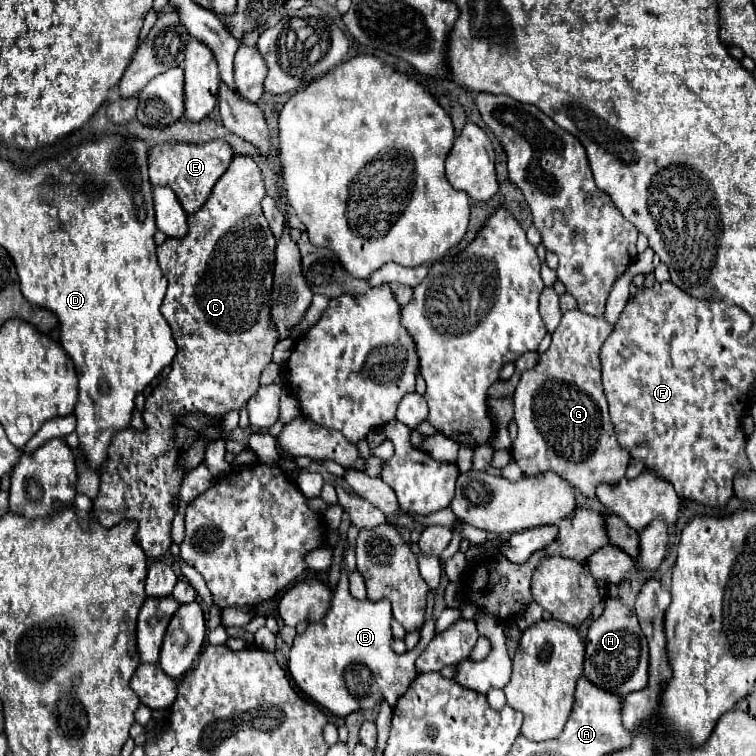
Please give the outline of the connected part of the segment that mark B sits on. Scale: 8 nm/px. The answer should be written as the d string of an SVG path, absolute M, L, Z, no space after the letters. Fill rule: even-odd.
M342 574L336 586L332 608L318 624L310 624L304 634L294 638L288 658L288 670L296 686L306 698L330 712L332 716L348 716L358 710L374 708L380 698L386 698L390 706L406 692L416 672L416 658L420 656L435 635L434 616L426 620L421 629L417 646L406 654L392 650L392 610L390 602L356 600L348 592L348 580Z

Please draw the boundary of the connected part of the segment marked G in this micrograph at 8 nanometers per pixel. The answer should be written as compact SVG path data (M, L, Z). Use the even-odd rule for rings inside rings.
M580 310L566 312L552 334L550 348L540 354L534 368L522 372L512 398L518 424L518 438L512 444L516 464L528 478L554 472L586 498L596 496L598 484L614 484L624 478L630 464L630 454L614 438L600 380L598 352L610 332L612 324L604 318L590 318Z

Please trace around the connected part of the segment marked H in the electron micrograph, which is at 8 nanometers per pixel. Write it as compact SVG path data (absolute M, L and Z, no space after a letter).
M606 600L604 604L606 604L604 614L596 618L588 628L584 678L610 694L624 698L648 686L650 674L648 642L640 630L636 614L626 604L622 604L620 600Z

